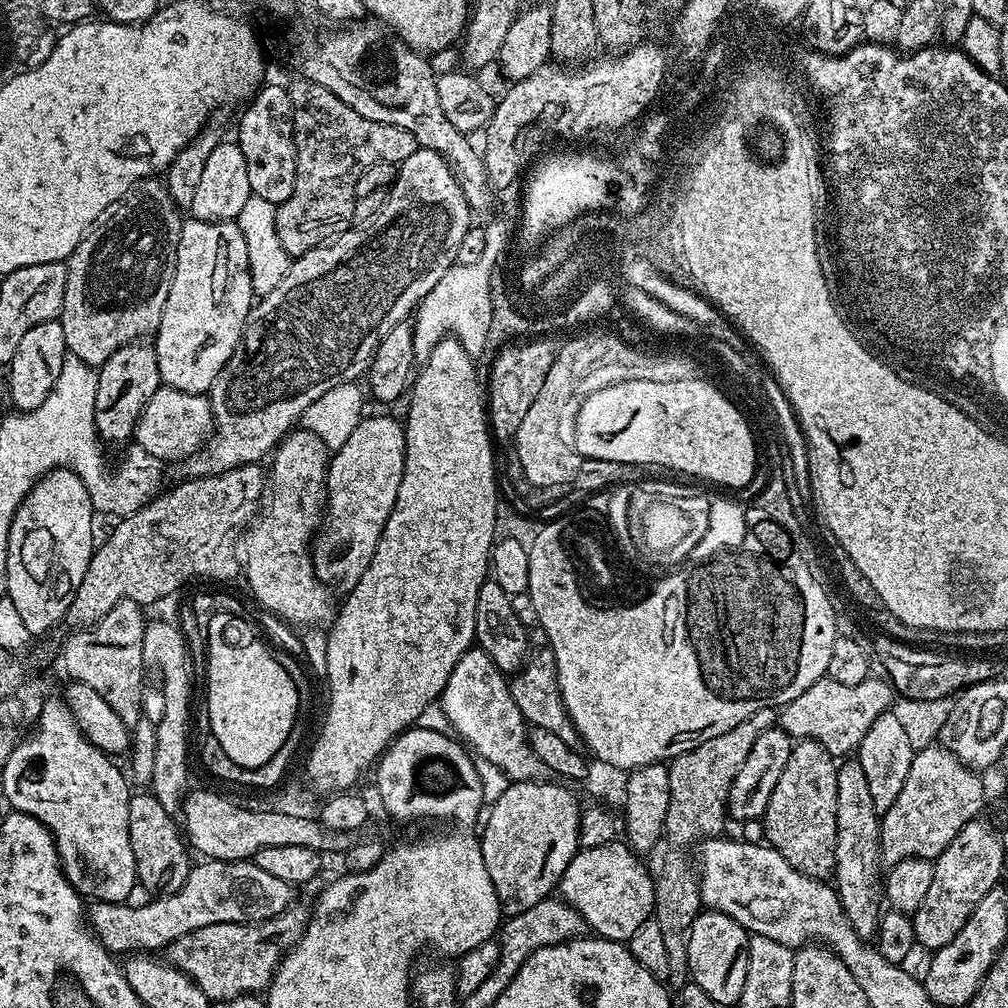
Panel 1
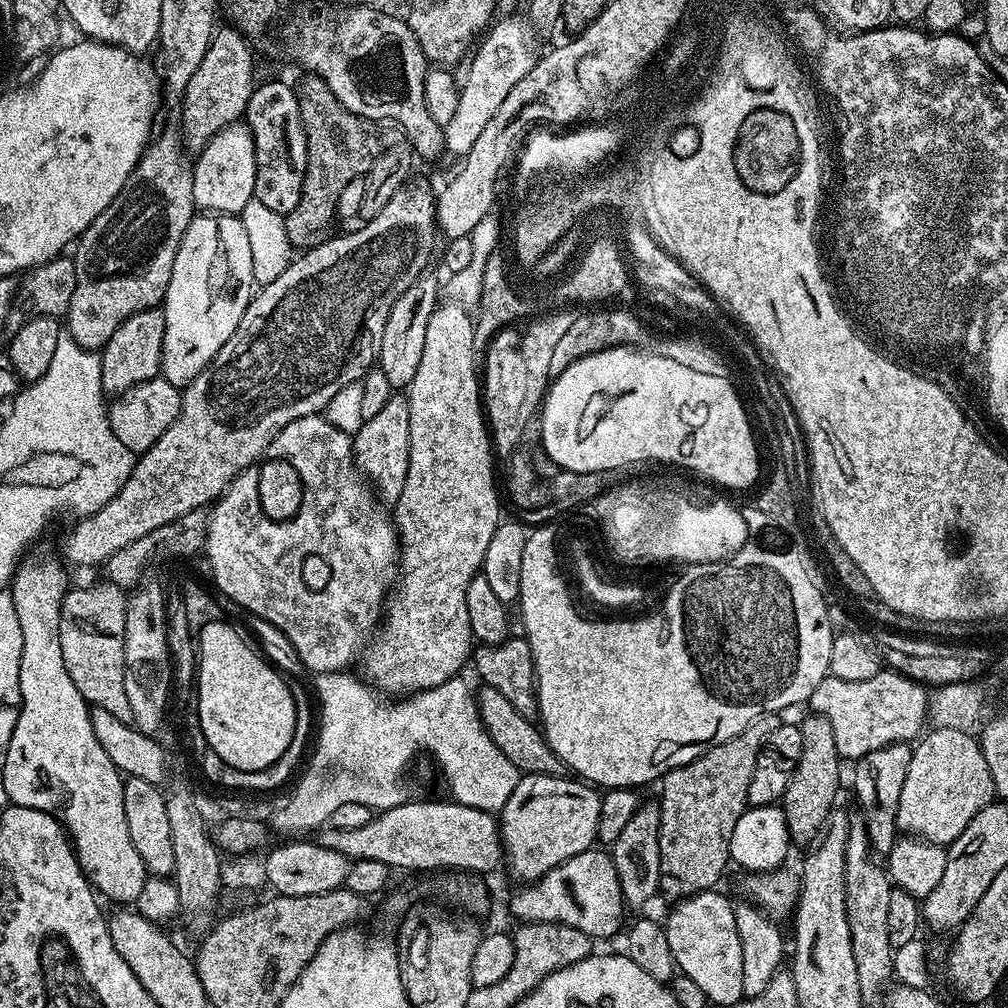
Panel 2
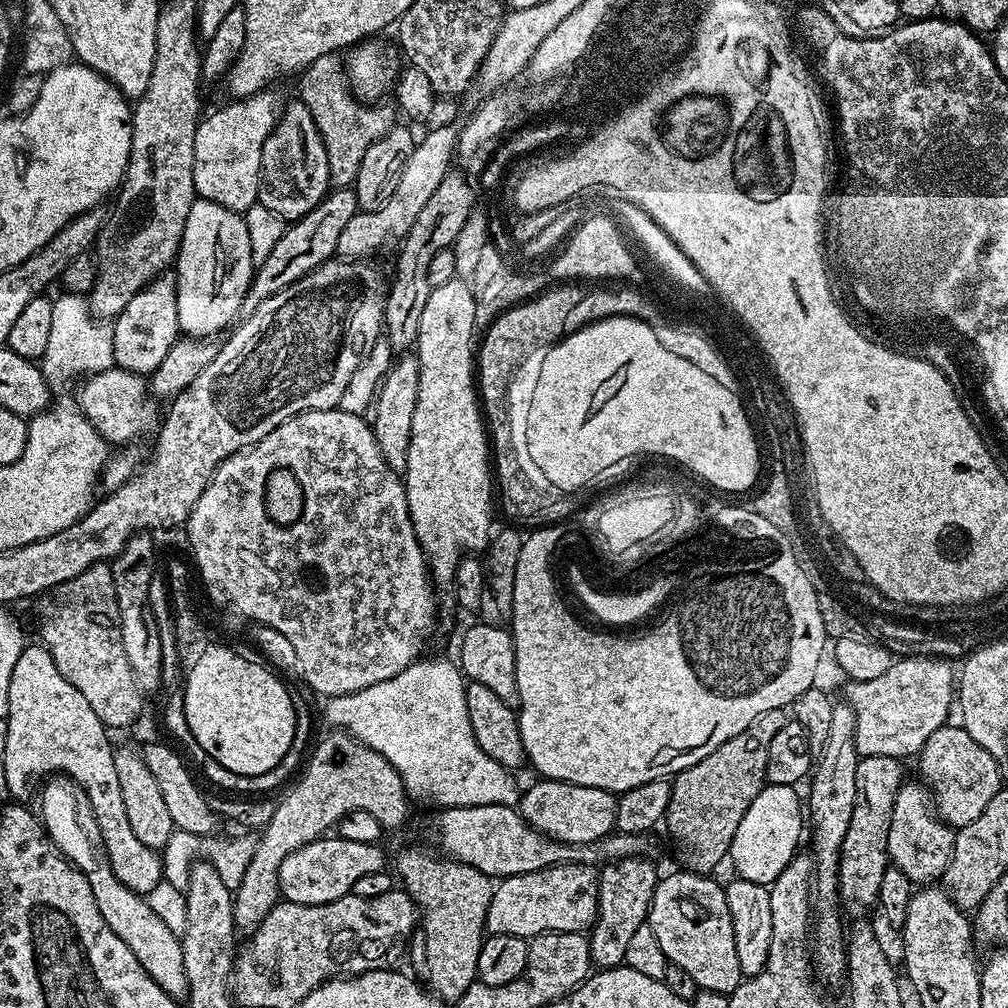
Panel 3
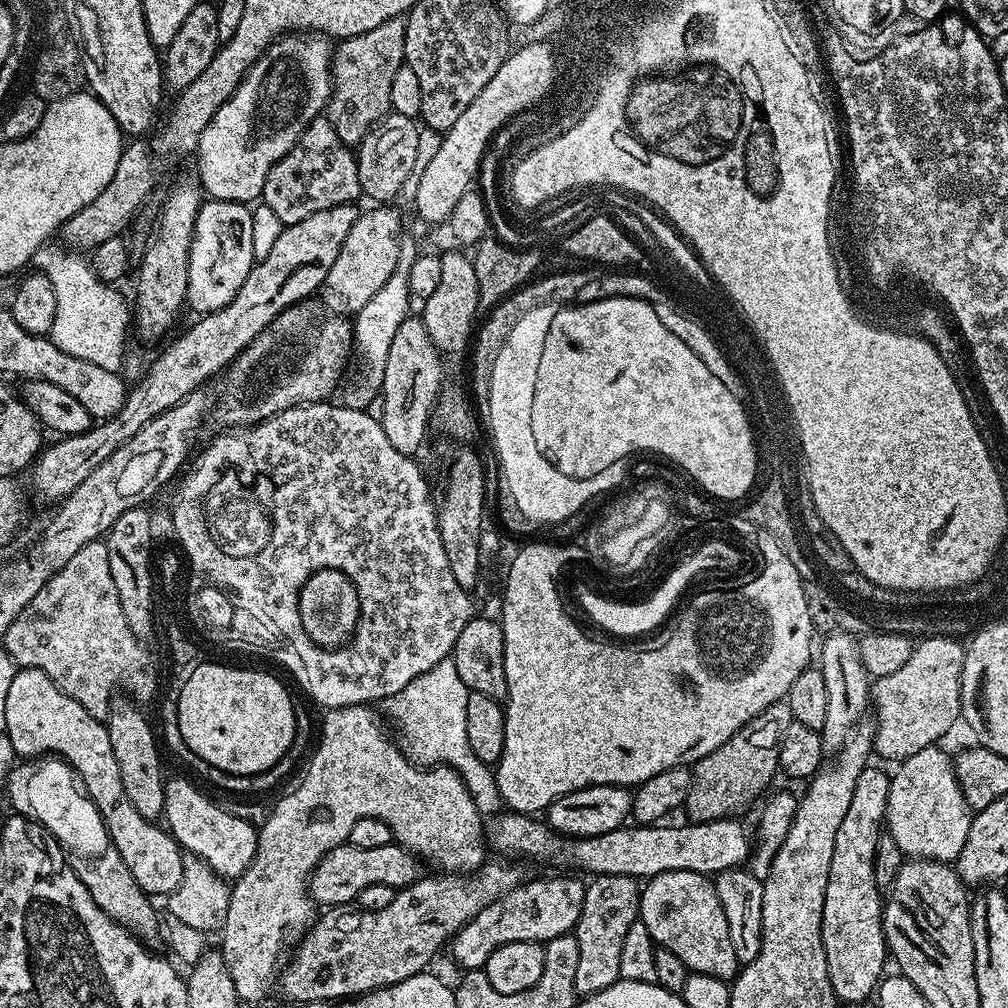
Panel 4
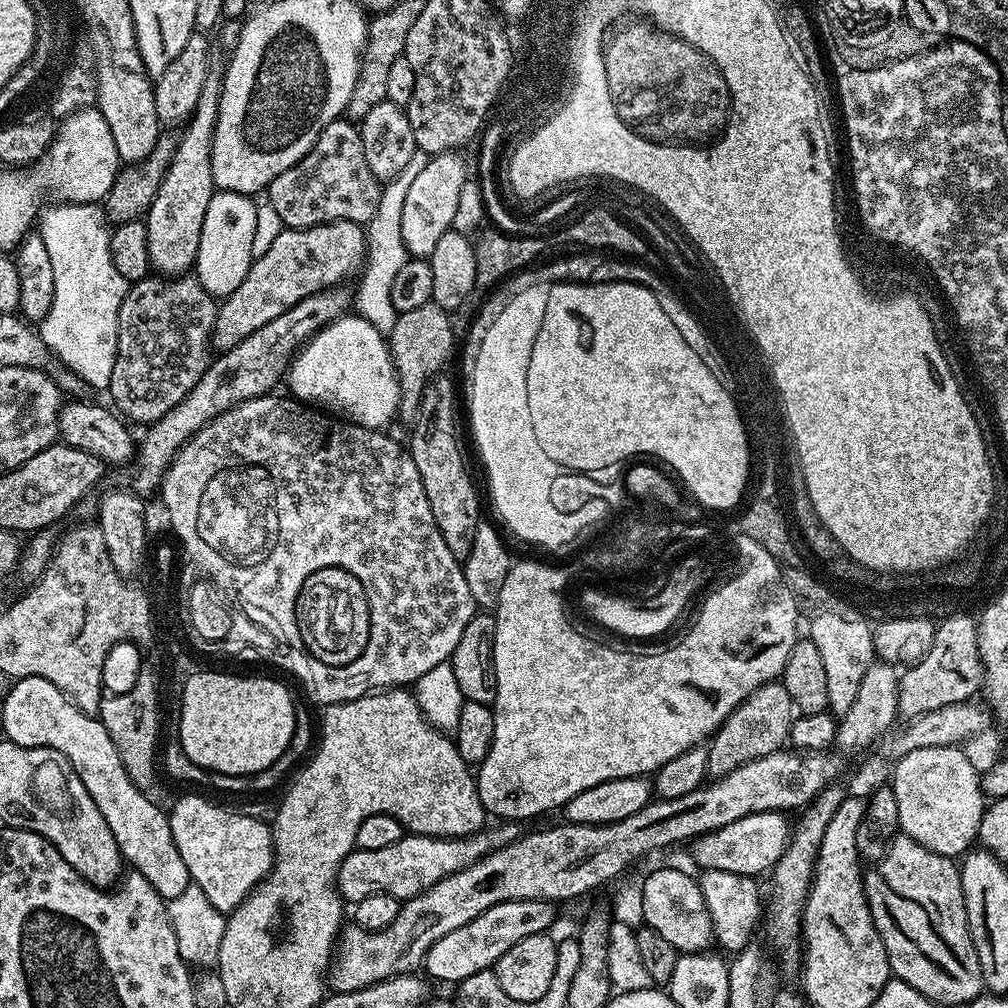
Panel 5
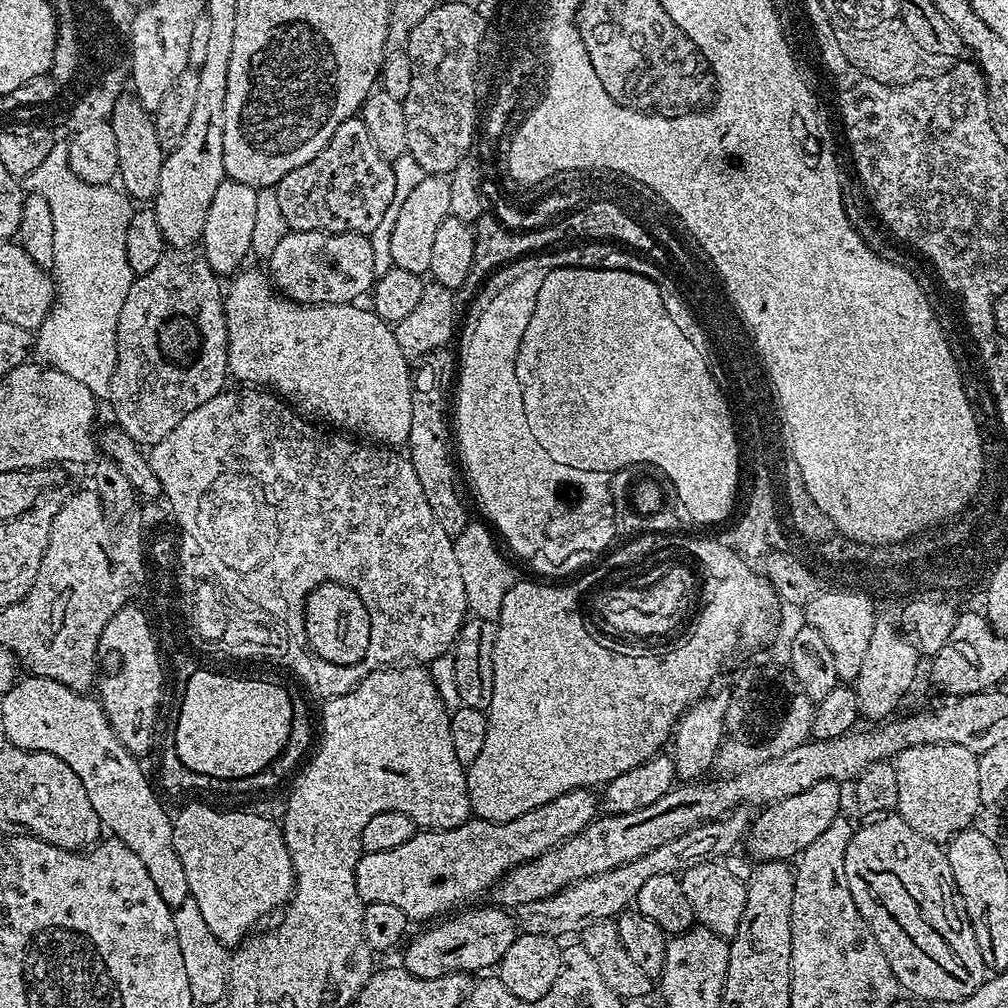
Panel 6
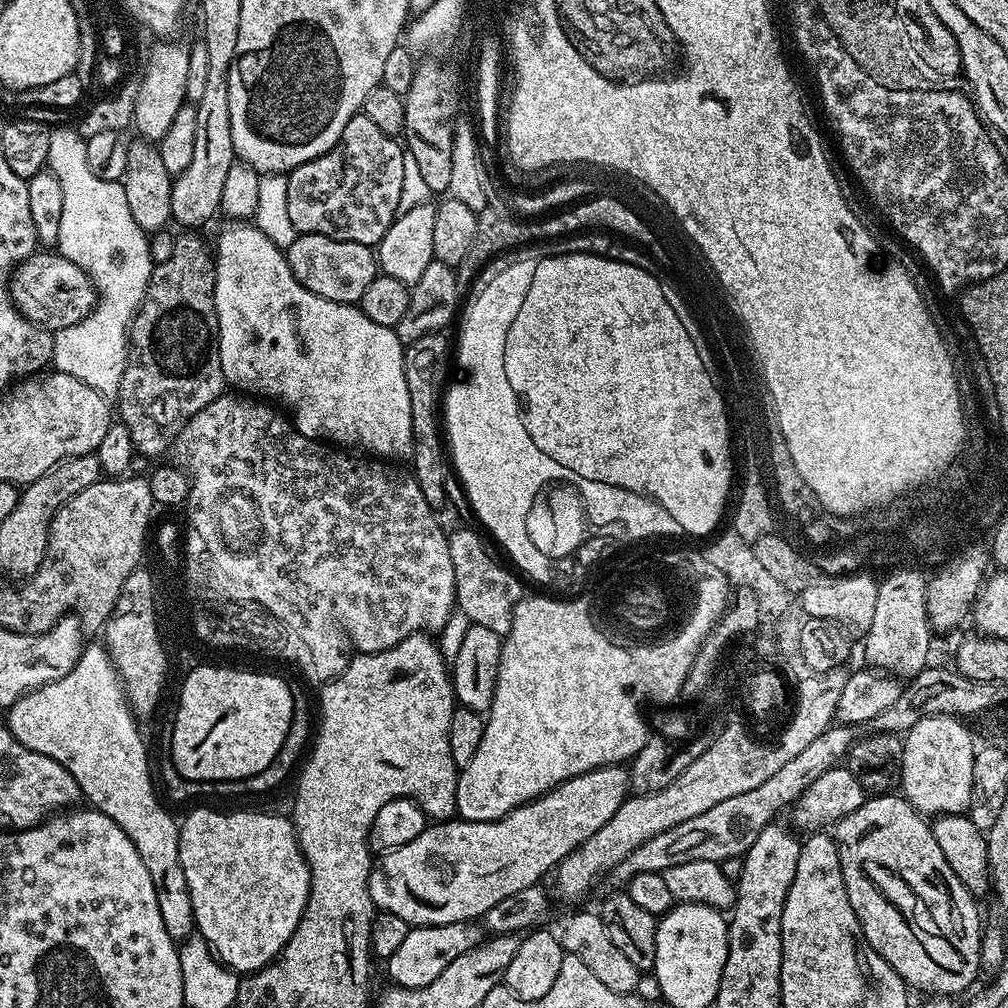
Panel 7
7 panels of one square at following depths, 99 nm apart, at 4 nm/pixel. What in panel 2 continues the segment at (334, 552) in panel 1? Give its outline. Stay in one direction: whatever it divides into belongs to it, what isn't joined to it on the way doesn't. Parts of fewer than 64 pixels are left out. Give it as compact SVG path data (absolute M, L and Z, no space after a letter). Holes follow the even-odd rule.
M392 394L392 397L365 419L356 433L352 442L352 450L356 457L356 467L374 485L374 491L385 505L395 505L396 499L402 494L402 486L406 486L406 470L410 462L410 410L408 398L404 394Z

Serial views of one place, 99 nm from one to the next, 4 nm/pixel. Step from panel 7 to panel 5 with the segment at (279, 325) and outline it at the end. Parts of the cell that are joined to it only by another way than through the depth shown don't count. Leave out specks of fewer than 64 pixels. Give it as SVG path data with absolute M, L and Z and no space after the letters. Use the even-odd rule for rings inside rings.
M345 314L338 317L334 322L327 324L322 330L318 330L309 340L301 347L290 360L286 368L286 384L288 380L287 391L291 393L295 399L309 405L315 406L320 410L327 410L329 413L335 414L337 417L343 418L349 424L357 424L363 428L371 428L373 430L387 429L387 424L397 419L400 410L400 383L396 377L396 367L392 361L392 350L389 341L386 339L385 333L378 331L374 326L370 326L370 322L366 322L355 314Z

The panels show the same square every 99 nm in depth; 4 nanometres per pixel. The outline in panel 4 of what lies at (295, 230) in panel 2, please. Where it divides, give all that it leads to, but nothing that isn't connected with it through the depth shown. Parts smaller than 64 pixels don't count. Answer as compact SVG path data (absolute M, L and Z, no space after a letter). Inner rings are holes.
M395 16L366 34L351 36L335 45L332 54L332 97L328 100L326 115L330 126L342 143L358 146L366 134L383 116L392 111L390 102L390 82L394 74L405 67L406 19Z

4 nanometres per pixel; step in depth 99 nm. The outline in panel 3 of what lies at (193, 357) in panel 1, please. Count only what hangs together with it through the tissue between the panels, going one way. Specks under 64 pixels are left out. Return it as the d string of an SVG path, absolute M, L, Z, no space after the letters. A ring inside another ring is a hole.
M196 199L190 206L190 218L186 218L174 275L181 333L188 338L212 338L215 332L227 329L241 315L254 275L243 215L218 206L218 202Z

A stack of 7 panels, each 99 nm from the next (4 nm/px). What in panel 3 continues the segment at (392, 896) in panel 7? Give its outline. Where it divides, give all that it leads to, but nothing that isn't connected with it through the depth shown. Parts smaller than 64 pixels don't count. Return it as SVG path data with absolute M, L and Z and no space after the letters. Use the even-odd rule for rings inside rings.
M328 834L294 850L278 870L281 897L295 904L325 904L349 895L358 878L385 871L380 847L379 843L350 842L339 834Z

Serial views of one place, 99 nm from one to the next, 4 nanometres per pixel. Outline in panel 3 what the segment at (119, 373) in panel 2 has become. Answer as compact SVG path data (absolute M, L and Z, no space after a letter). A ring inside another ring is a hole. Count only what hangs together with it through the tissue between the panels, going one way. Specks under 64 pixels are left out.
M175 275L158 276L141 292L134 294L134 298L126 302L120 315L115 317L111 330L115 367L147 377L158 366L162 366L162 358L170 354L170 346L174 346L181 335Z

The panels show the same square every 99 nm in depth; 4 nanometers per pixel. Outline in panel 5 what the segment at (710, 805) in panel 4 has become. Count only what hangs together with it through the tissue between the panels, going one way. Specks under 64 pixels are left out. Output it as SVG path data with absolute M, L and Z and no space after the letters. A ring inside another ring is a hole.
M782 682L758 686L758 690L754 690L754 694L750 694L730 713L724 719L722 727L711 737L710 743L707 745L709 773L713 777L719 778L746 762L754 762L766 754L781 751L789 743L788 731L792 729L793 719L794 705L786 686Z

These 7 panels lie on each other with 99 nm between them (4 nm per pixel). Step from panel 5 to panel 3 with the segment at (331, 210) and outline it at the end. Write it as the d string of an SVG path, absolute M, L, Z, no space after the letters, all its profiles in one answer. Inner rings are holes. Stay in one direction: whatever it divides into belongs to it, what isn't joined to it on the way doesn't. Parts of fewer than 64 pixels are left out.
M292 98L284 105L274 130L266 138L262 146L262 162L260 163L260 185L258 186L258 203L266 206L266 210L274 210L285 222L300 220L314 206L318 206L330 191L330 162L326 162L326 146L322 142L322 134L318 134L318 126L314 126L314 118L310 118L310 110L299 98Z

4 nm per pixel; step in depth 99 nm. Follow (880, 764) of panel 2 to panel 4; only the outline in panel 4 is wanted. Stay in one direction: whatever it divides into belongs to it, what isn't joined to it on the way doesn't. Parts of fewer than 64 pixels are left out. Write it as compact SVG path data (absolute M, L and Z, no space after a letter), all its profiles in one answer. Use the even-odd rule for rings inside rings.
M875 766L866 767L862 774L858 774L854 782L854 798L850 798L850 810L846 810L846 818L842 818L842 826L838 826L838 834L834 838L830 882L826 882L826 898L822 902L822 946L826 950L826 970L830 974L830 986L841 1005L860 1004L871 992L873 995L886 972L884 959L887 961L890 956L888 946L884 943L882 889L874 878L876 847L888 814L889 779L887 771L884 773Z

